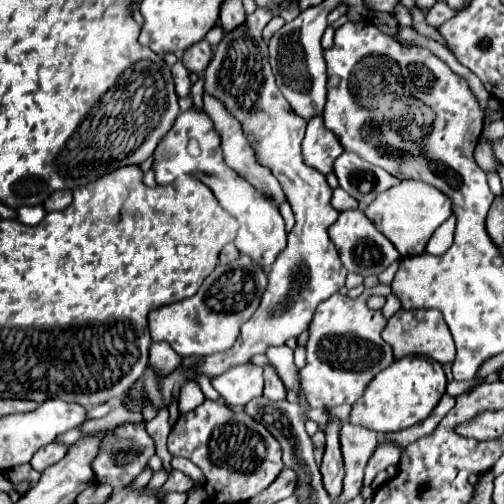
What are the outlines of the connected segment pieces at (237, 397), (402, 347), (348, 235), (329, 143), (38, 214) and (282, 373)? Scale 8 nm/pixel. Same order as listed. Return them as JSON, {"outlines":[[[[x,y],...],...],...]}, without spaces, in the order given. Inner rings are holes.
{"outlines":[[[[240,364],[236,368],[228,368],[220,376],[210,378],[214,390],[228,402],[228,404],[248,404],[248,400],[262,394],[264,378],[262,366],[254,364]]],[[[400,308],[388,320],[388,324],[382,332],[382,338],[392,346],[396,358],[404,358],[410,354],[426,354],[428,358],[438,360],[440,364],[448,364],[448,362],[454,362],[454,356],[456,356],[452,334],[450,334],[446,322],[442,322],[442,314],[438,310],[426,310],[426,308],[404,310],[404,308]]],[[[360,208],[340,212],[338,220],[328,228],[328,236],[334,242],[344,268],[348,272],[356,272],[356,274],[360,274],[364,278],[366,276],[372,276],[372,274],[378,276],[392,262],[396,262],[400,258],[400,254],[396,252],[394,244],[376,230],[376,226],[368,220],[368,216],[364,214],[364,210],[360,210]]],[[[316,116],[308,122],[306,138],[302,142],[302,156],[308,166],[326,176],[332,172],[332,164],[342,152],[344,148],[338,144],[338,138],[330,130],[326,130],[322,116]]],[[[32,206],[32,208],[18,208],[18,220],[26,226],[36,226],[42,222],[42,218],[46,216],[44,206]]],[[[272,346],[272,348],[268,348],[266,358],[278,370],[278,376],[284,382],[284,386],[288,390],[292,390],[292,392],[298,394],[298,406],[304,408],[304,420],[308,420],[310,406],[308,406],[306,396],[304,396],[304,392],[300,388],[300,376],[298,376],[298,368],[294,364],[294,352],[292,352],[292,348],[288,348],[288,346]]]]}

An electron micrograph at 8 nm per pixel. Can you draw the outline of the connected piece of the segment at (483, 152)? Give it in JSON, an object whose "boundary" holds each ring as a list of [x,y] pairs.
{"boundary":[[[480,142],[476,146],[474,158],[476,158],[476,162],[480,164],[482,170],[496,170],[496,158],[494,158],[494,152],[492,152],[492,146],[490,144]]]}

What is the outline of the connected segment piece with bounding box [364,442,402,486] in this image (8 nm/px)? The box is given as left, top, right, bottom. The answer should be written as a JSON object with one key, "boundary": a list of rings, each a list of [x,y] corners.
{"boundary":[[[382,442],[382,444],[378,446],[378,450],[374,452],[374,456],[370,458],[368,466],[366,466],[364,486],[370,486],[372,480],[374,480],[380,470],[386,470],[388,466],[396,466],[398,460],[400,460],[400,454],[402,454],[402,450],[400,450],[398,446],[392,446],[392,444]]]}

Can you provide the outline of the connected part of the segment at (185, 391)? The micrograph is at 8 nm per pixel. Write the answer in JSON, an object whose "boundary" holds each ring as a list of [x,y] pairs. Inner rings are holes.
{"boundary":[[[186,380],[182,384],[182,390],[180,390],[180,412],[186,414],[190,410],[194,410],[198,404],[204,402],[204,394],[200,390],[200,386],[194,382],[194,380]]]}

